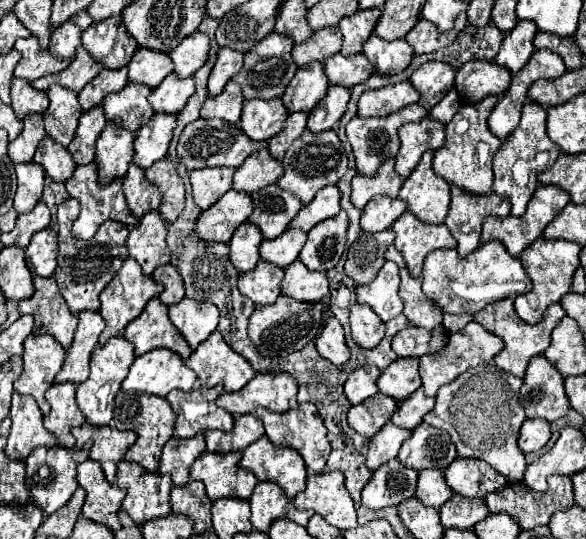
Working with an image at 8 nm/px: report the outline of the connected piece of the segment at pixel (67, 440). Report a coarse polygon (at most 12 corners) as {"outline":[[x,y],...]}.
{"outline":[[74,383],[46,391],[52,411],[44,427],[60,447],[74,447],[70,429],[86,421],[76,407]]}

